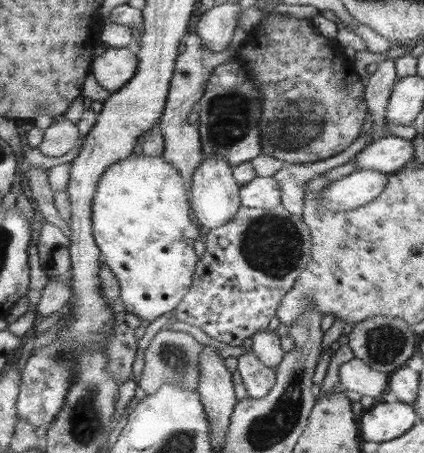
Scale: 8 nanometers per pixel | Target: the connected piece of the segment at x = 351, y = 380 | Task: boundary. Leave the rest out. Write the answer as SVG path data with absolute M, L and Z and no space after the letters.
M353 358L340 365L340 385L344 390L380 400L386 390L388 375L370 368L364 361Z

